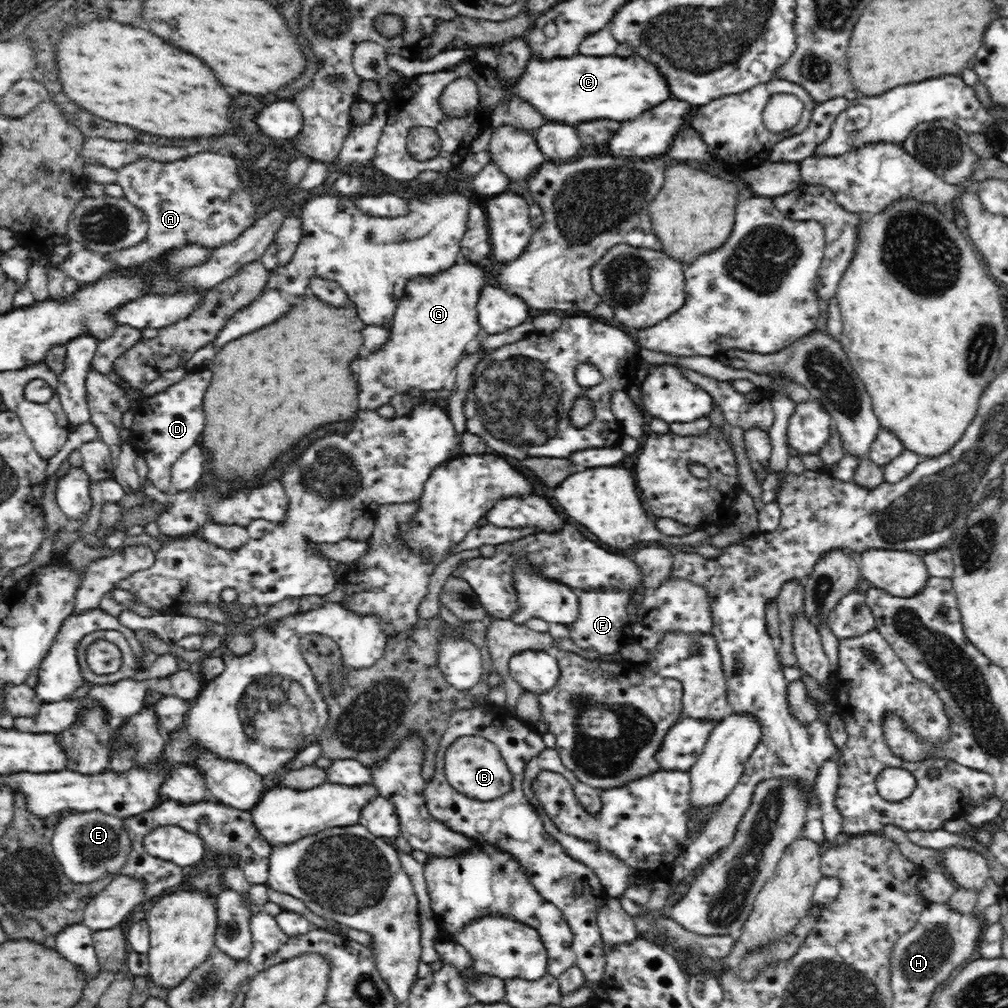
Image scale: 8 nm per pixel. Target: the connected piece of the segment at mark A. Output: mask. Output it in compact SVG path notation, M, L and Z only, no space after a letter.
M203 150L176 162L156 162L140 156L120 168L108 168L90 159L83 172L92 183L121 186L124 197L146 214L148 231L142 242L103 254L104 259L119 267L138 266L186 242L220 249L241 236L258 218L250 190L238 180L240 160L230 155Z

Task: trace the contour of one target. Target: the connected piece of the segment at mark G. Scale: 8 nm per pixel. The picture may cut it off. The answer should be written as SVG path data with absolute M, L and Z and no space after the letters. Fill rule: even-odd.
M459 259L450 269L430 277L417 277L406 282L404 294L394 313L390 340L370 358L352 362L358 380L360 410L376 411L395 395L412 390L440 391L461 361L466 345L478 335L477 304L486 282L486 272L477 262Z

